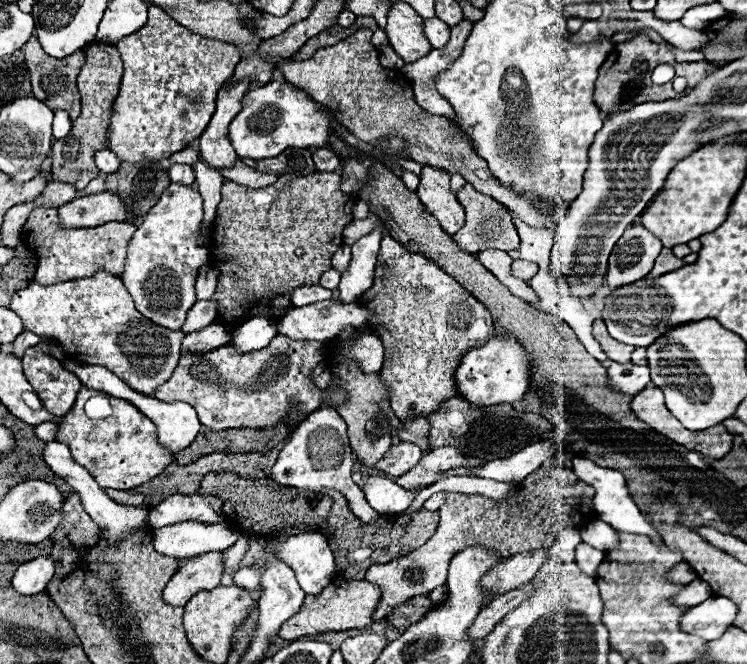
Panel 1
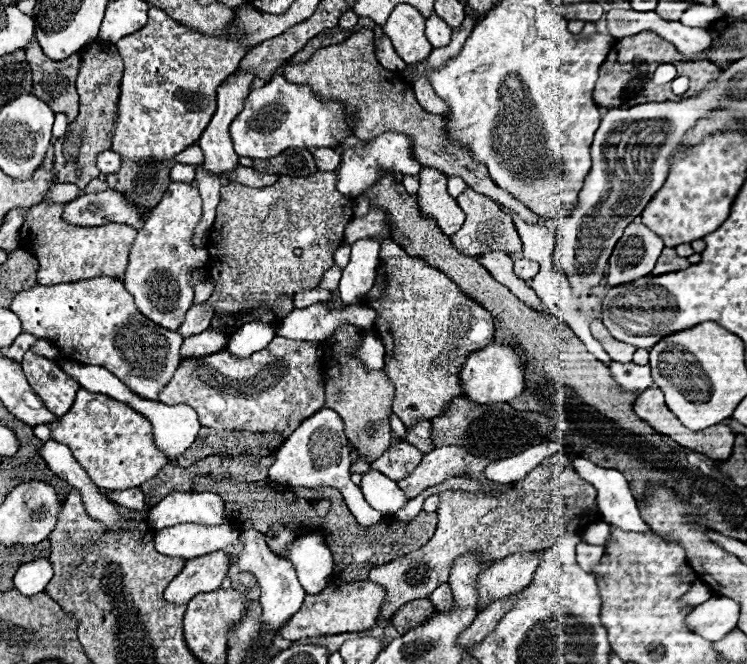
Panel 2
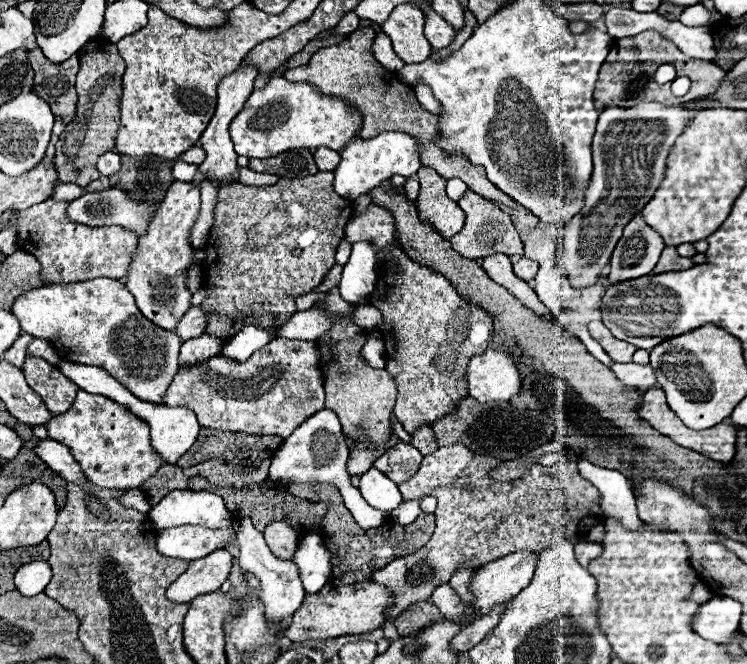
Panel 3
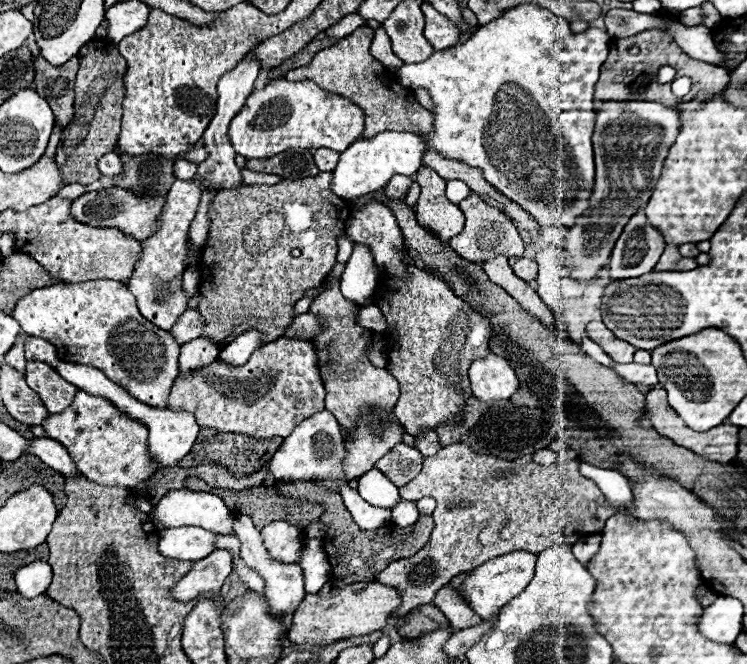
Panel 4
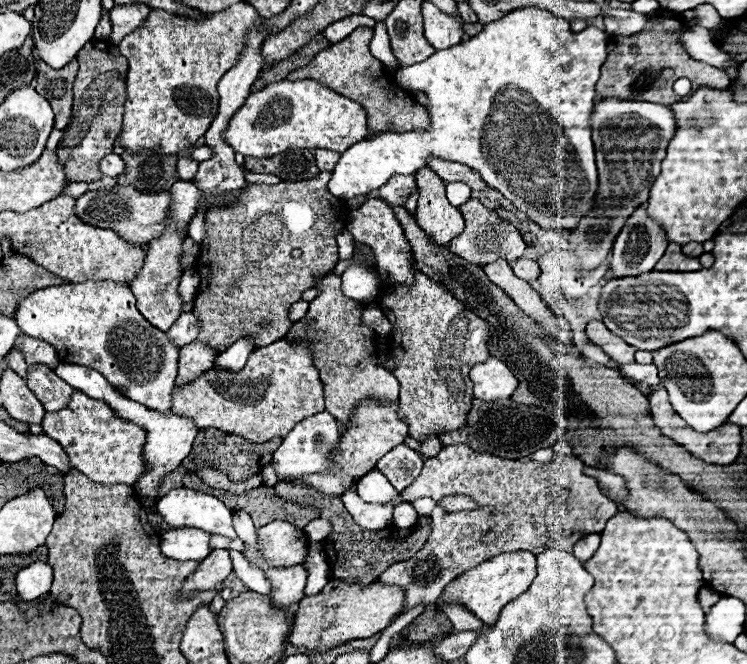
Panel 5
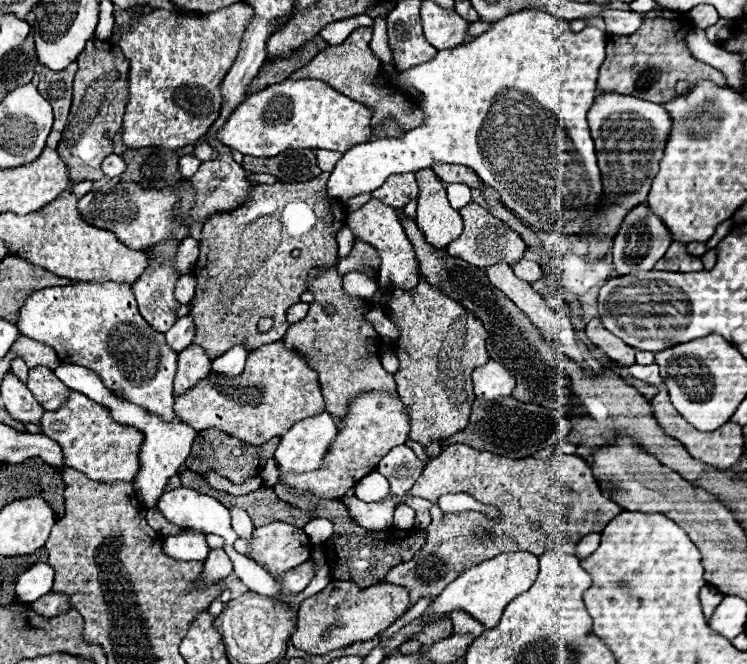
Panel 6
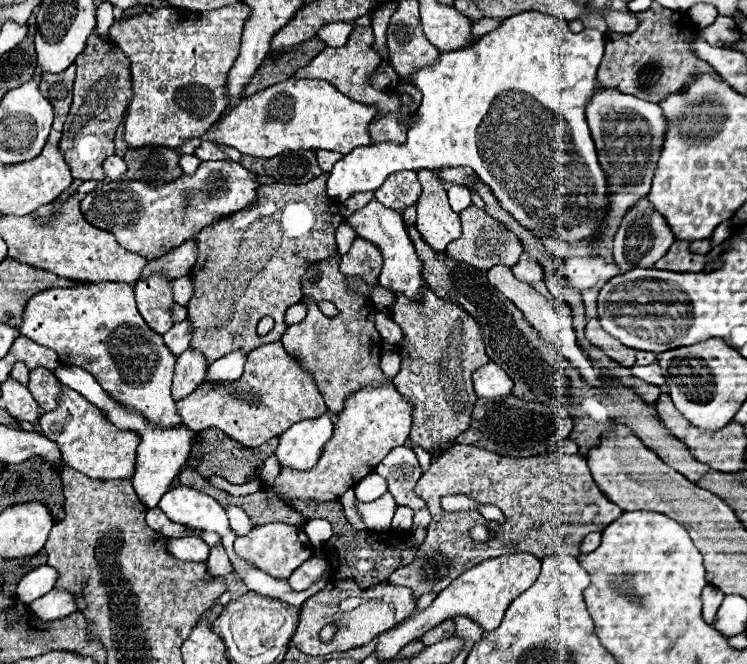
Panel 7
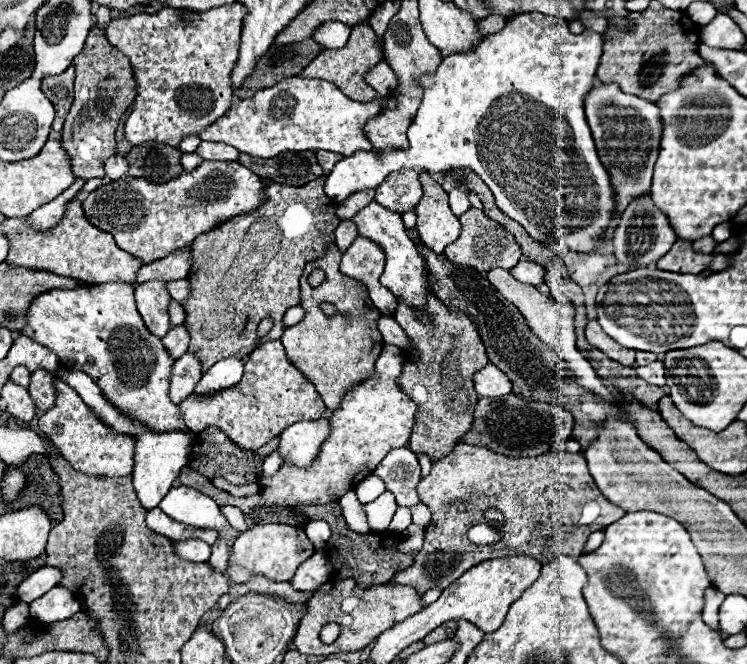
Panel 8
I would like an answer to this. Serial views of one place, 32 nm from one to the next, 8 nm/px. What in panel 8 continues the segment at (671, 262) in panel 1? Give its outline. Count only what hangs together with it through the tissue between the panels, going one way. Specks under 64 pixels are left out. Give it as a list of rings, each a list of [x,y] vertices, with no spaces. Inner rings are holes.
[[[678,238],[672,250],[658,260],[658,268],[678,274],[700,274],[706,268],[722,272],[728,268],[728,254],[700,254],[692,248],[692,240]]]

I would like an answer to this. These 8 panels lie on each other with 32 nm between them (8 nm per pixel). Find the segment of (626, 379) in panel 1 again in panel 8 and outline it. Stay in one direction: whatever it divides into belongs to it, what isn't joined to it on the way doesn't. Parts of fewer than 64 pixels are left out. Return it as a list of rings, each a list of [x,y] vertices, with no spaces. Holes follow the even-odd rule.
[[[660,360],[648,364],[648,366],[638,366],[636,374],[644,378],[646,382],[652,382],[656,386],[666,386],[666,376],[664,376],[664,364]]]

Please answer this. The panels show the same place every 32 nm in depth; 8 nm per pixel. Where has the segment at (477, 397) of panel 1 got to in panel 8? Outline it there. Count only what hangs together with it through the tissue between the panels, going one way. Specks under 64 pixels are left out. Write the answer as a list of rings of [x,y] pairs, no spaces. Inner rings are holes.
[[[486,364],[474,374],[474,388],[480,398],[500,398],[510,394],[512,384],[502,370],[498,370],[494,364]]]

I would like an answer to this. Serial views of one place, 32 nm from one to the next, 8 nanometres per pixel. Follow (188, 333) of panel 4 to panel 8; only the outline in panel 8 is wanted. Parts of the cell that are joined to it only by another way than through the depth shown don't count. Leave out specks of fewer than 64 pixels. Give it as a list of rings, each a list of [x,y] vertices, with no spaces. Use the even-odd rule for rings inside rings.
[[[184,326],[172,328],[172,330],[162,338],[162,344],[164,344],[164,348],[168,350],[168,354],[170,354],[172,360],[178,360],[180,354],[186,352],[188,342],[190,342],[190,338],[188,338],[188,332],[186,332]]]

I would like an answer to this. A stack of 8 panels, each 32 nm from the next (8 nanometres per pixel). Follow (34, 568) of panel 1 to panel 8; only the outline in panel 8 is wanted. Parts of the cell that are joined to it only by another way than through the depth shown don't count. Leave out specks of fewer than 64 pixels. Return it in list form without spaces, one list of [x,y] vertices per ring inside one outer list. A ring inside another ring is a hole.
[[[42,566],[38,568],[34,574],[30,574],[20,586],[18,586],[18,594],[20,600],[30,604],[32,600],[44,596],[48,590],[52,590],[54,586],[58,586],[62,580],[62,572],[54,566]]]

